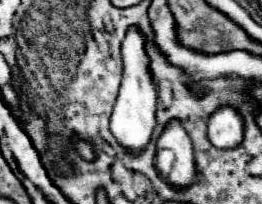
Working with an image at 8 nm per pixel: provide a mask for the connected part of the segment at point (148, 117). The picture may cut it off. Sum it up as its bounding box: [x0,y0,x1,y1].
[111,27,157,155]

